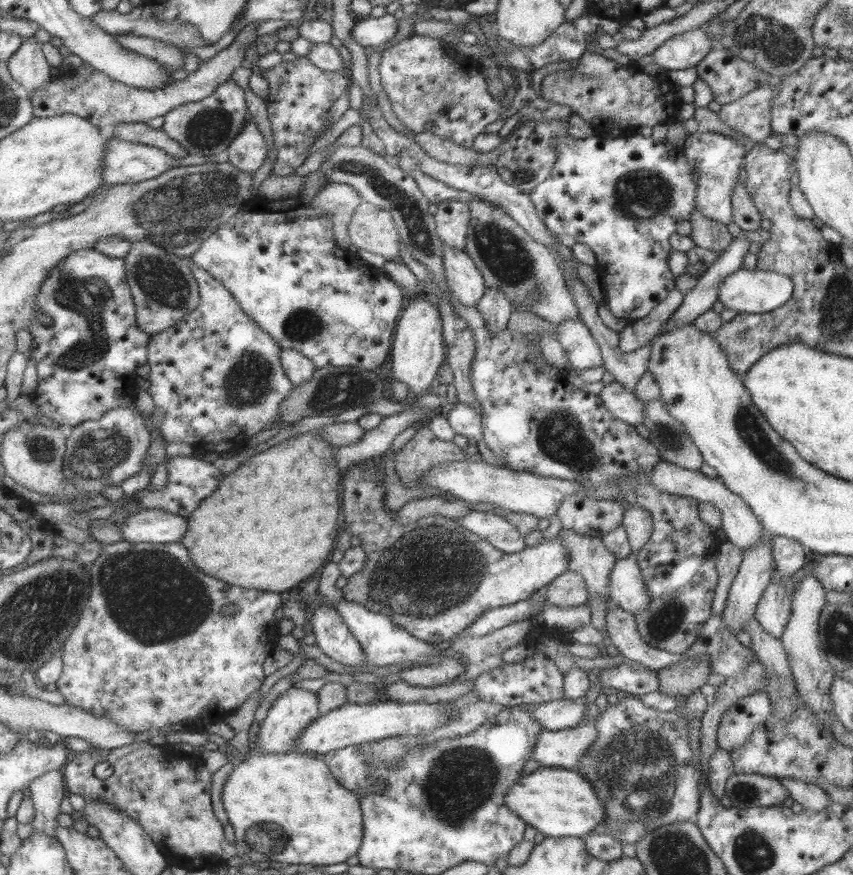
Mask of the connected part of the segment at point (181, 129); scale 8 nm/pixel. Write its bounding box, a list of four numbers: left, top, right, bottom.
[160,79,249,156]

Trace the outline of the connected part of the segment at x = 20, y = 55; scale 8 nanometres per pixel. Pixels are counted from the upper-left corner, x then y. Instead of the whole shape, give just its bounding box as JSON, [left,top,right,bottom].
[8,37,50,91]

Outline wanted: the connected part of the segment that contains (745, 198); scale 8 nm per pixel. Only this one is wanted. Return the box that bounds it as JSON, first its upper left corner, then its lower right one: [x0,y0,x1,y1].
[730,180,763,232]

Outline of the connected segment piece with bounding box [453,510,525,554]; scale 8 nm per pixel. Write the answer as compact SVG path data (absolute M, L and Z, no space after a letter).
M471 510L453 519L501 552L509 554L525 549L524 537L504 517Z

